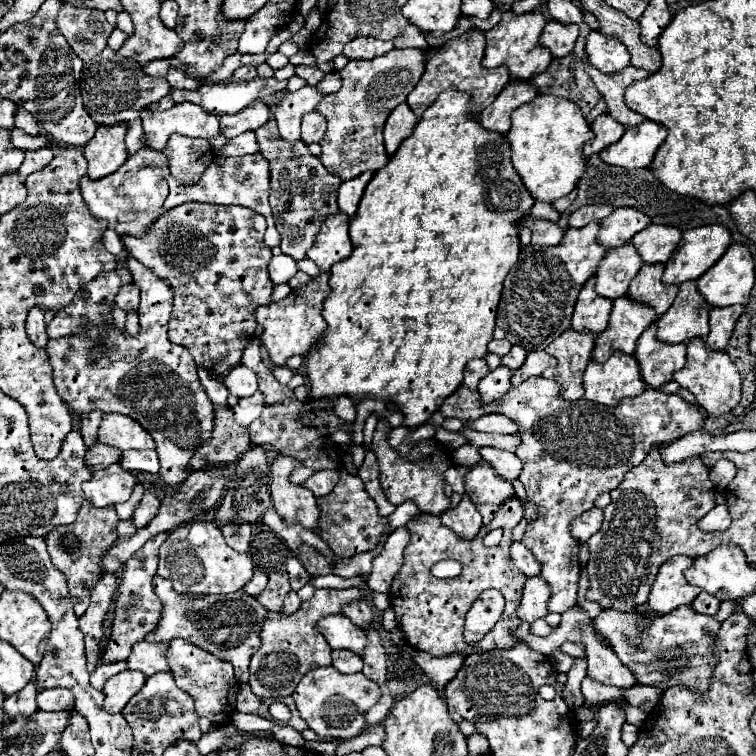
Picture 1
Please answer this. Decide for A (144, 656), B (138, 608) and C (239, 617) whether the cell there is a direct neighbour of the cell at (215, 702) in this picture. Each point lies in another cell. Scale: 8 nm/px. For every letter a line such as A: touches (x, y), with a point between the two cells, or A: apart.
A: touches (167, 656)
B: apart
C: touches (209, 653)

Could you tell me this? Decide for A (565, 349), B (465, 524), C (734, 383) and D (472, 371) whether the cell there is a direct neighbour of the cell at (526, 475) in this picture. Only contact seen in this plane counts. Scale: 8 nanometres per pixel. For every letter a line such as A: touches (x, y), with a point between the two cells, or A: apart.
A: touches (560, 388)
B: apart
C: touches (700, 407)
D: touches (468, 388)

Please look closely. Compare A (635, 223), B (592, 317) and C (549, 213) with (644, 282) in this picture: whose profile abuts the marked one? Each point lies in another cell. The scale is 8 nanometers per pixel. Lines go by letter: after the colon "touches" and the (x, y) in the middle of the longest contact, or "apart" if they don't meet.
A: apart
B: apart
C: apart

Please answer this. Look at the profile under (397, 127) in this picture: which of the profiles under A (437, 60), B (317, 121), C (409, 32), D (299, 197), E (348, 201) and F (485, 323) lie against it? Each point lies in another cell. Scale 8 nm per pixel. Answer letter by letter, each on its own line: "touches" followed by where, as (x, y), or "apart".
A: touches (412, 110)
B: apart
C: apart
D: apart
E: apart
F: touches (405, 137)

